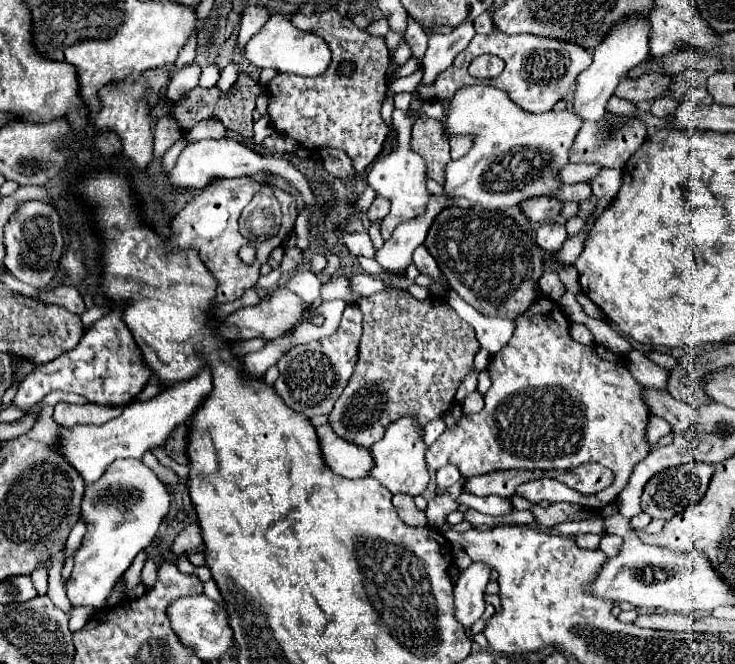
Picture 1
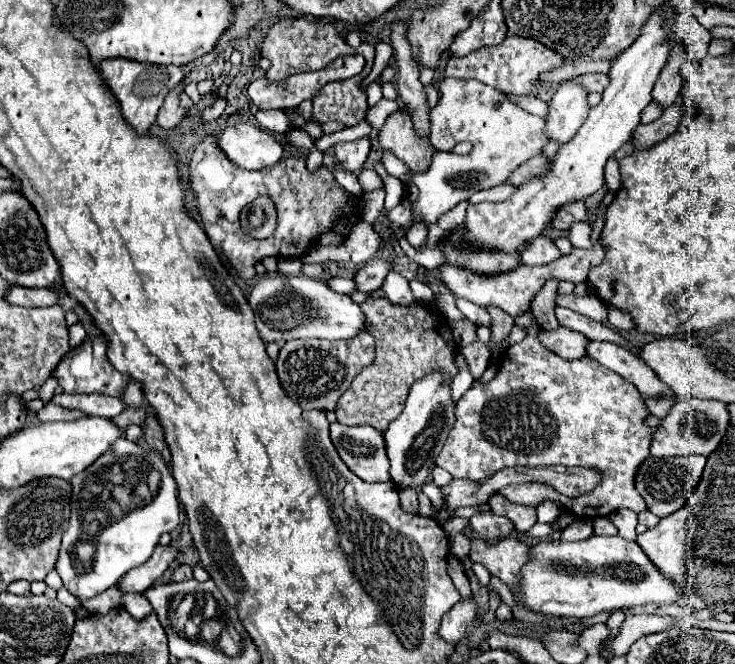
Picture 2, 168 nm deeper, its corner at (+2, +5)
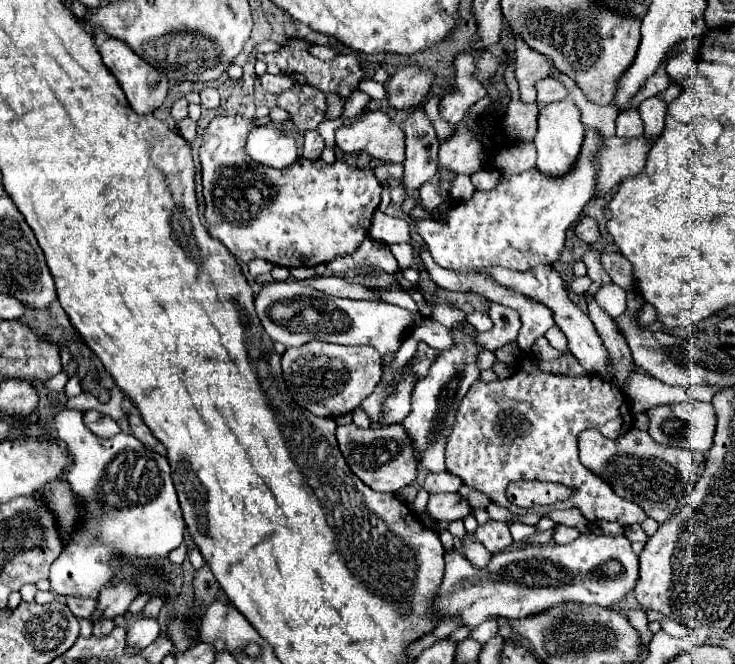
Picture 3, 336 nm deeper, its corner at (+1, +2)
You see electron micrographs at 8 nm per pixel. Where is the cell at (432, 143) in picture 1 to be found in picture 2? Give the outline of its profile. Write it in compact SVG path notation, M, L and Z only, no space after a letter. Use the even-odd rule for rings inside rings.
M395 111L387 117L383 129L379 131L379 145L383 151L389 151L401 159L413 173L415 165L425 171L435 151L427 139L417 137L409 115L403 111Z

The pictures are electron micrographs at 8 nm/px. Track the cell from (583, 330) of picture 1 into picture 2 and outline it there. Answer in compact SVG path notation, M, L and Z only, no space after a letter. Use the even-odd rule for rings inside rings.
M559 327L555 331L541 331L539 341L555 355L569 361L575 361L585 355L585 343L587 343L585 335L565 327Z

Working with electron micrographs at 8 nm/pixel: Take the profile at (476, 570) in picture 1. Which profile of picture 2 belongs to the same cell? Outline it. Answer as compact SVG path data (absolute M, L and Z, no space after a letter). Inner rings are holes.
M461 599L447 615L443 615L439 635L445 641L457 645L465 637L467 629L475 623L475 615L477 615L475 601L473 599L467 599L467 601Z

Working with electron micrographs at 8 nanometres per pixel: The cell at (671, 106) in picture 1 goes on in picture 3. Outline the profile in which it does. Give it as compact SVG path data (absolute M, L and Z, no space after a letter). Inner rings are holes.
M628 110L618 114L616 118L616 136L626 136L626 138L636 138L644 134L644 122L640 118L638 110Z

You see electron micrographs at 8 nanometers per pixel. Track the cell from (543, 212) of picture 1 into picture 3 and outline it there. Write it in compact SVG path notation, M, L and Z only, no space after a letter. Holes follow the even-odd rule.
M582 216L576 224L574 224L574 234L584 240L586 244L596 244L600 240L600 230L598 230L598 224L594 218L590 216Z

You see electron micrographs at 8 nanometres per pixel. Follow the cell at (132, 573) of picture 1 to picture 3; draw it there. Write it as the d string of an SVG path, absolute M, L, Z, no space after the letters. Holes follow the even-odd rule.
M66 598L68 608L74 612L76 618L90 618L96 612L96 600L84 600L84 598Z

